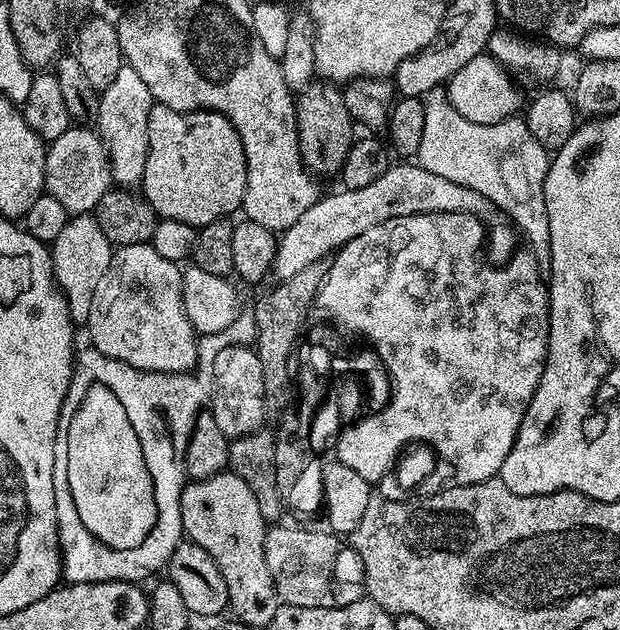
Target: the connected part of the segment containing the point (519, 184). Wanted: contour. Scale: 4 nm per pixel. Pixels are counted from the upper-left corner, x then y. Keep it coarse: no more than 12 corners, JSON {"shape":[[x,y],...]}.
{"shape":[[423,99],[415,161],[486,200],[552,272],[549,151],[523,117]]}

